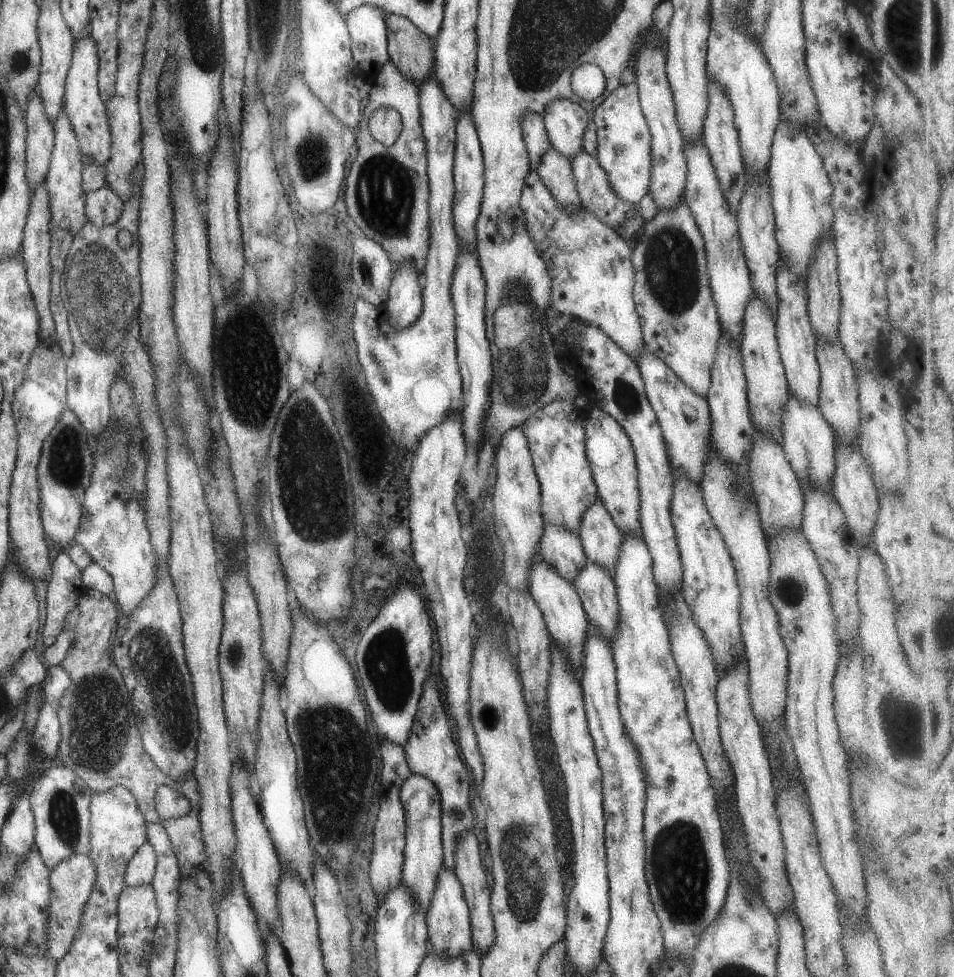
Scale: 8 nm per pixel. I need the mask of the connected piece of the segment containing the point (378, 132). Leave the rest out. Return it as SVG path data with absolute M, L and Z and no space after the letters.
M378 107L369 117L369 135L385 147L392 146L401 131L400 115L391 108Z

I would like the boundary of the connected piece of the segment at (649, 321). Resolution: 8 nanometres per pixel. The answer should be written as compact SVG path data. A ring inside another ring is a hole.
M682 196L676 205L657 210L650 220L644 222L631 244L630 262L634 269L632 300L639 318L643 347L656 355L694 394L704 398L722 329L709 287L703 238Z

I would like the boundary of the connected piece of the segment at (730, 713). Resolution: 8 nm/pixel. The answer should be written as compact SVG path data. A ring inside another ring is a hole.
M744 652L732 657L720 670L714 688L714 700L718 710L720 744L732 773L734 806L744 827L744 838L750 862L760 879L761 900L764 901L764 906L775 916L785 907L793 909L793 898L784 872L784 850L780 828L774 812L772 772L764 749L760 725L750 706L748 668Z

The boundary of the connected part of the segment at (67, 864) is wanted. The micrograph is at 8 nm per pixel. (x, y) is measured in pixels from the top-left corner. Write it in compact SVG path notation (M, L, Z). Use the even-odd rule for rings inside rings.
M74 853L50 869L48 875L48 916L45 924L45 948L42 958L59 961L69 950L80 915L94 884L94 867L86 855Z

